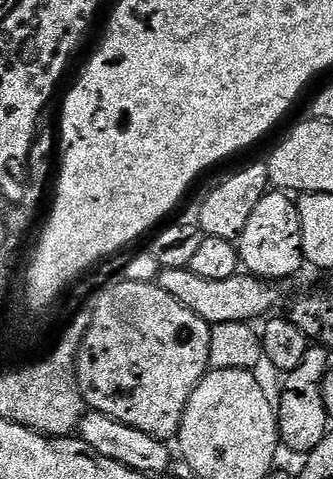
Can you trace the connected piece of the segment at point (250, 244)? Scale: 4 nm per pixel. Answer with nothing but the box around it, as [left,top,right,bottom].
[236,192,305,280]

